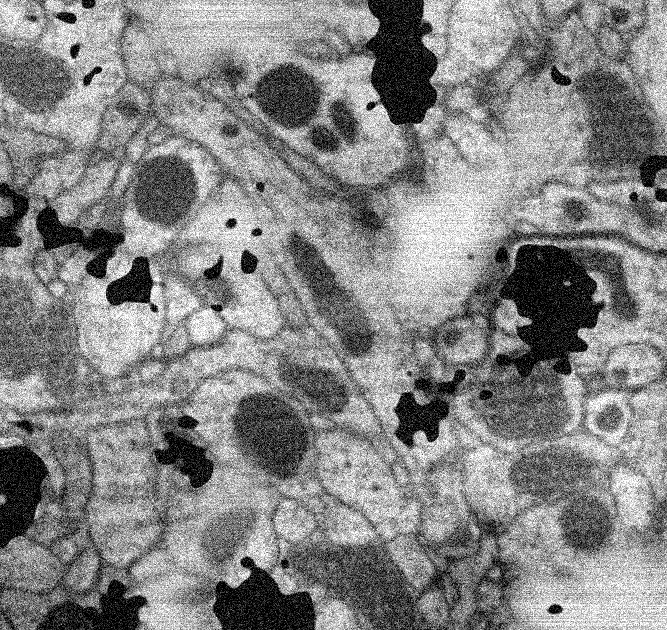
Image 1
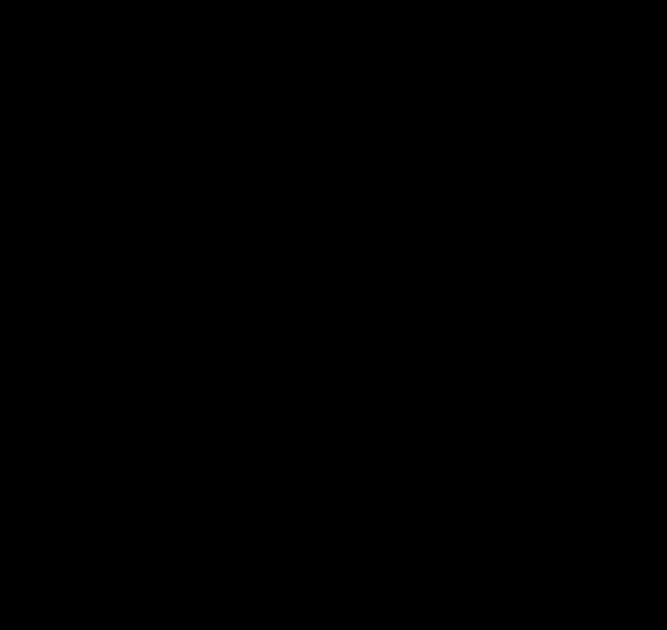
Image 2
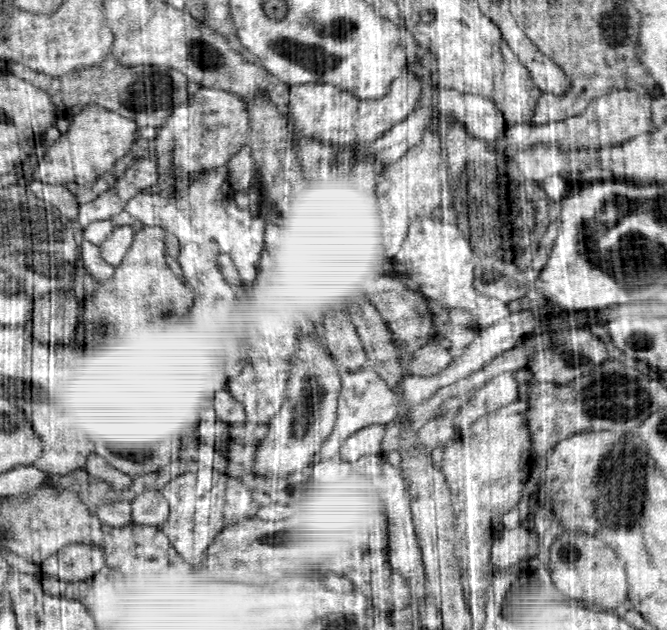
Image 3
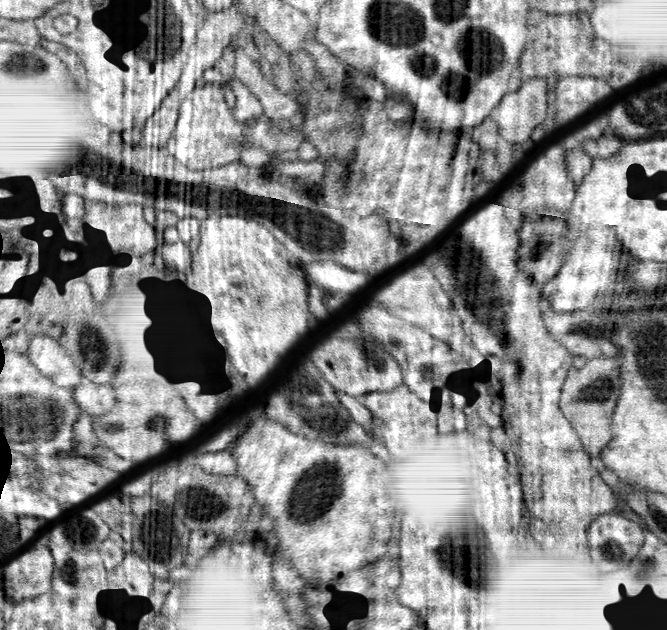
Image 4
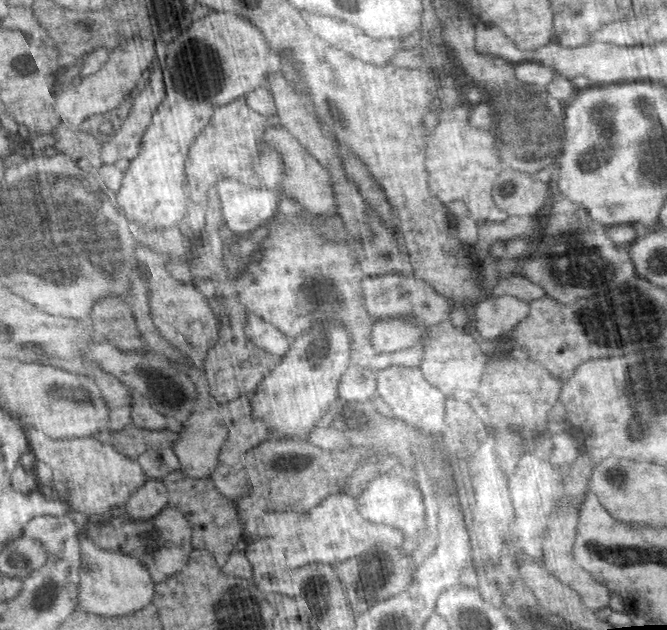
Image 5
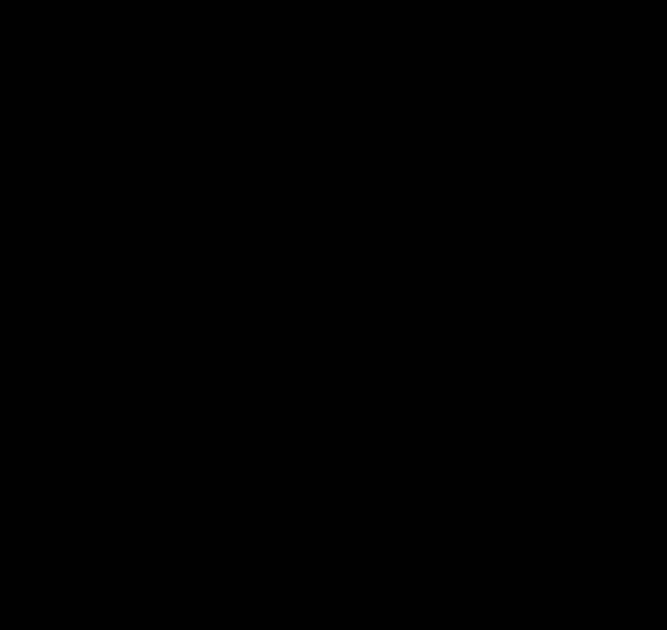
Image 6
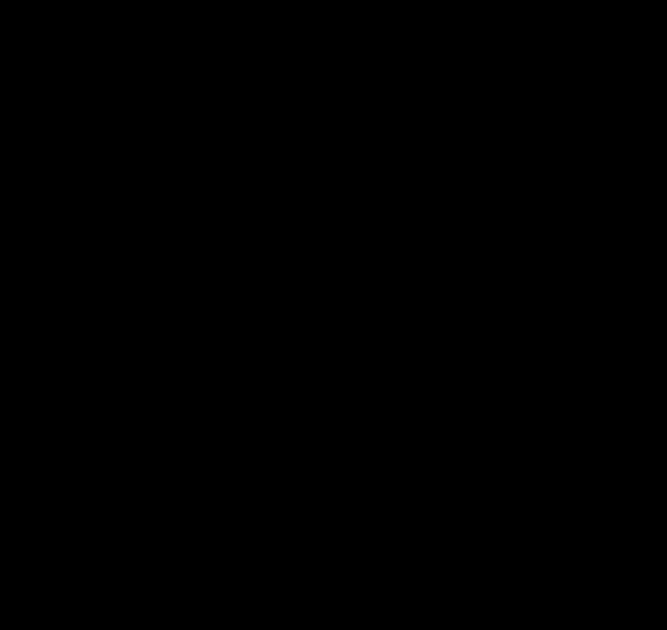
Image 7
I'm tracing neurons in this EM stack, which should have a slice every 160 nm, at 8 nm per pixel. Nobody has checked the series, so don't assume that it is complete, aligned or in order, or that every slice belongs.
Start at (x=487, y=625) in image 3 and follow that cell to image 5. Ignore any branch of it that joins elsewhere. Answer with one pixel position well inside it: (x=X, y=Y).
(x=562, y=531)

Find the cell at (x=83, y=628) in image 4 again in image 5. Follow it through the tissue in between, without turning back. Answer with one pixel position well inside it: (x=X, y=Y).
(x=48, y=596)

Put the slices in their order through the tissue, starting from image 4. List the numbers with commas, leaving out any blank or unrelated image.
4, 1, 5, 3

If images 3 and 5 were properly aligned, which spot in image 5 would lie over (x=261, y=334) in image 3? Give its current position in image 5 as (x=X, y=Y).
(x=284, y=245)

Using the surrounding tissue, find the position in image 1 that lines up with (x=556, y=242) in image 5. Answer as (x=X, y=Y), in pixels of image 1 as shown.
(x=508, y=389)

